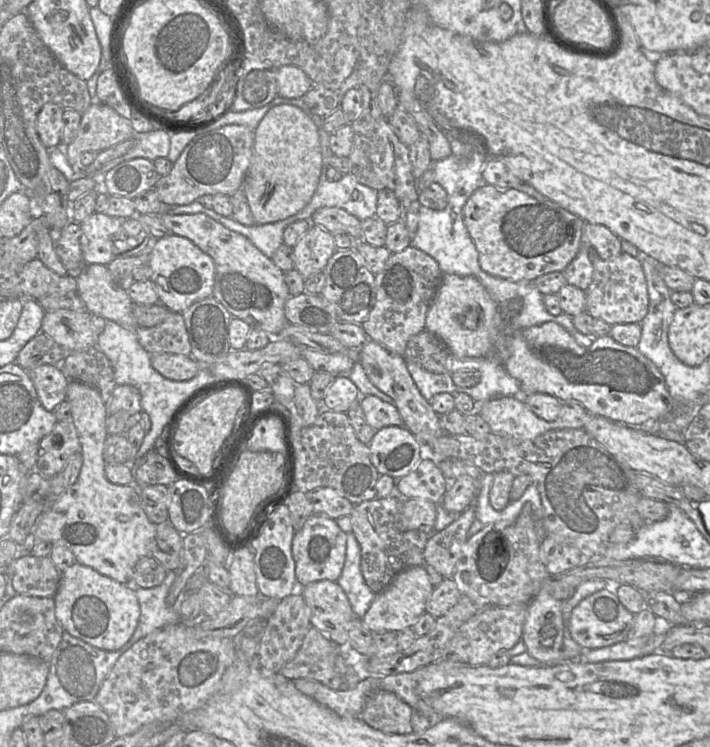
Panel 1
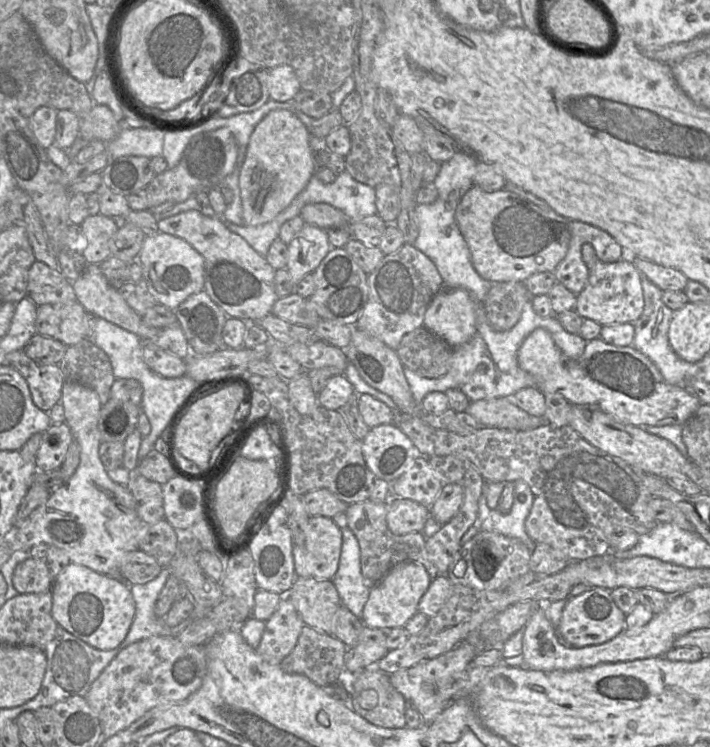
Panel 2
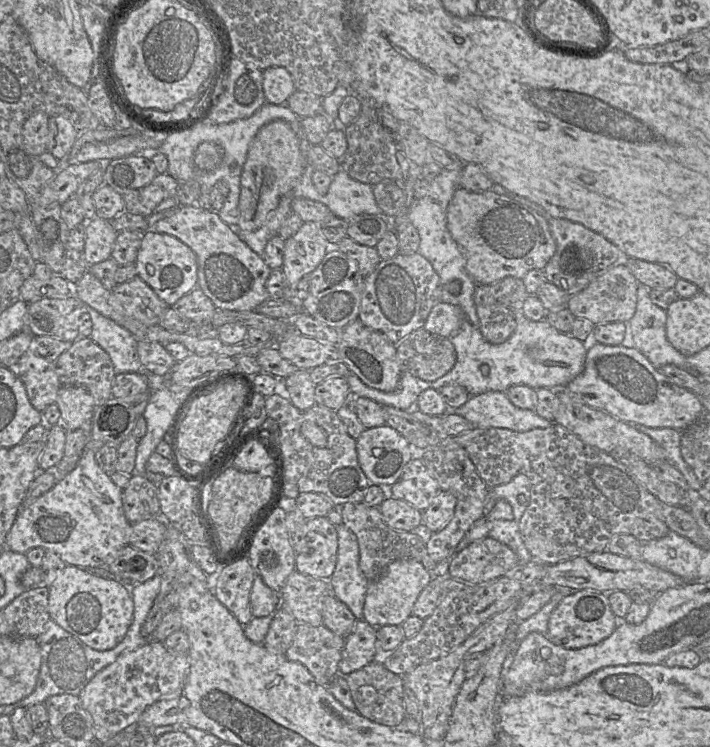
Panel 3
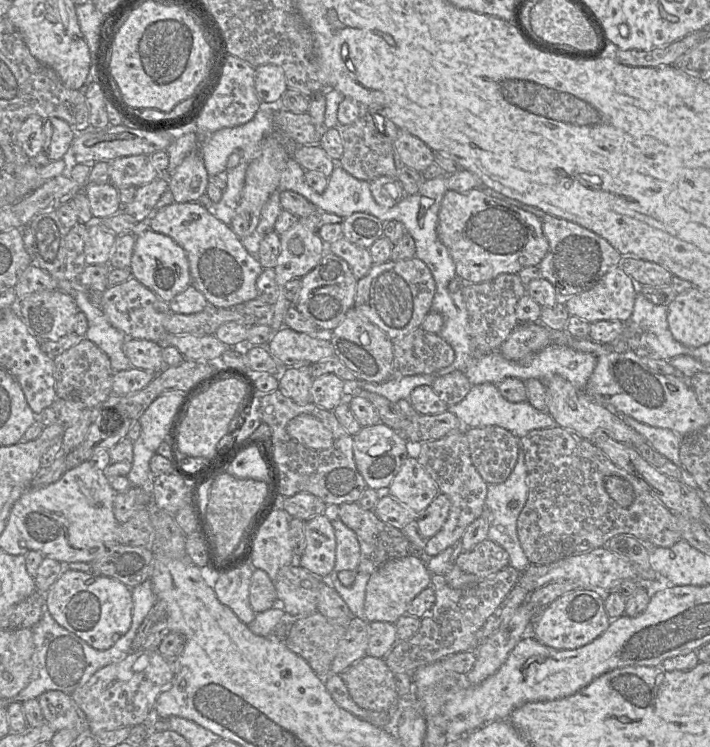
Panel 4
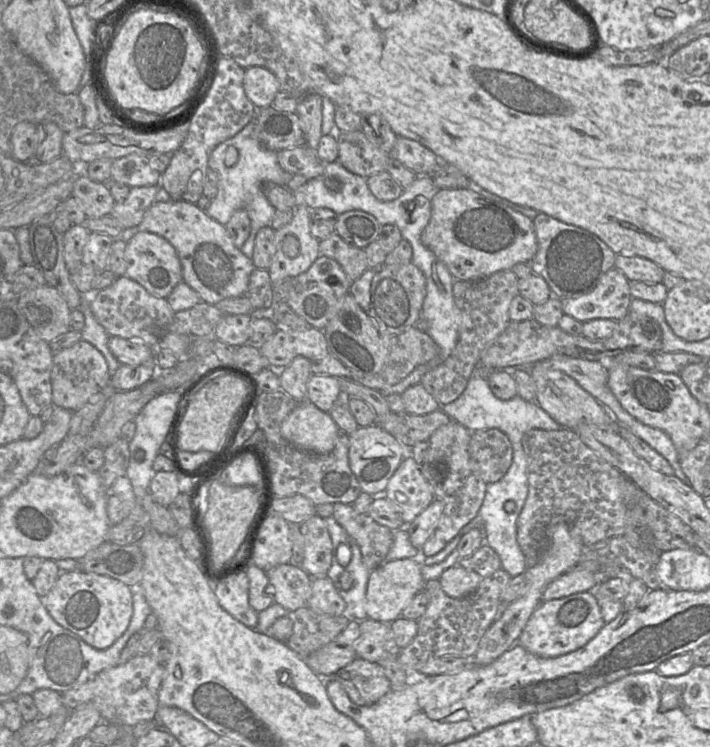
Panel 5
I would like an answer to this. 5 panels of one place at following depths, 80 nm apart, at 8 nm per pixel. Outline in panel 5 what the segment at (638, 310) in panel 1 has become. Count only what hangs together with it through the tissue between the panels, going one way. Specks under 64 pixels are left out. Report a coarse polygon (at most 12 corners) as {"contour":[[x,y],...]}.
{"contour":[[618,268],[592,291],[562,298],[564,314],[582,323],[619,321],[629,313],[630,281]]}

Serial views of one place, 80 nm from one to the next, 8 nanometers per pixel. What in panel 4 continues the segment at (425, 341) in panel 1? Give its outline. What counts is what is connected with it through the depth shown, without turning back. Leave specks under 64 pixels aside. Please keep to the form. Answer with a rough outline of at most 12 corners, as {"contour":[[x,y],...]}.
{"contour":[[439,334],[393,340],[390,378],[431,374],[455,360]]}

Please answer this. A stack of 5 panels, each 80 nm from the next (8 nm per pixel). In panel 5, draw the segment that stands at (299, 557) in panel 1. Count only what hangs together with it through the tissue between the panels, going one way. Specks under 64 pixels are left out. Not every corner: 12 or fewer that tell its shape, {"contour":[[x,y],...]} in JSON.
{"contour":[[315,514],[299,528],[304,537],[301,567],[325,577],[332,541]]}

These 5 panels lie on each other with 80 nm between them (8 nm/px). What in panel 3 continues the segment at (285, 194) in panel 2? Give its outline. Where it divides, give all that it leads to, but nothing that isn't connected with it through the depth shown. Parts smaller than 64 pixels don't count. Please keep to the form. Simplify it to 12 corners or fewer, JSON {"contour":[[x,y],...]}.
{"contour":[[287,122],[261,127],[241,173],[239,228],[258,229],[304,166]]}

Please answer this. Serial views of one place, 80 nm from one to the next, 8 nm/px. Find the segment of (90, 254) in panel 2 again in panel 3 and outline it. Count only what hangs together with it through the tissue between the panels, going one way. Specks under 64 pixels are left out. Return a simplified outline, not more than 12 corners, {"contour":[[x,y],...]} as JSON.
{"contour":[[107,219],[85,221],[88,265],[111,257],[118,231]]}

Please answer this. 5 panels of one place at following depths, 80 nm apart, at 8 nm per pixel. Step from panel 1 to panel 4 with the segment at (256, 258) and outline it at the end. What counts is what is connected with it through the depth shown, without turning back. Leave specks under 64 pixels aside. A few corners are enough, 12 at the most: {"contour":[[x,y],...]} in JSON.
{"contour":[[197,202],[149,228],[186,252],[191,285],[222,308],[258,297],[263,267]]}

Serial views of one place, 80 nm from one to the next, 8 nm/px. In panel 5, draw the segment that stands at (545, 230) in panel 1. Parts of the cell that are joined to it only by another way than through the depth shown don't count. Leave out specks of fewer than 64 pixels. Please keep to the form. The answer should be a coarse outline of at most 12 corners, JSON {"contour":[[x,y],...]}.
{"contour":[[440,188],[422,244],[459,280],[530,262],[533,220]]}

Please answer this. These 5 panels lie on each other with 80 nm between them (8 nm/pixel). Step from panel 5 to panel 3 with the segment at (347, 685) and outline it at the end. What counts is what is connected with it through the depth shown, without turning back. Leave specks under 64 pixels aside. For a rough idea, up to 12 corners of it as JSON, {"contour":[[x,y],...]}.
{"contour":[[381,657],[344,677],[358,713],[405,718],[402,677]]}

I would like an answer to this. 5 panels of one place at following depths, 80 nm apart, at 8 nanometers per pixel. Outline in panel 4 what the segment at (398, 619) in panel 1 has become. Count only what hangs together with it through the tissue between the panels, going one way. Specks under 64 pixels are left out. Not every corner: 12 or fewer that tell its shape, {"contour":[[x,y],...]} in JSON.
{"contour":[[418,555],[388,560],[366,585],[368,622],[394,624],[430,586]]}

